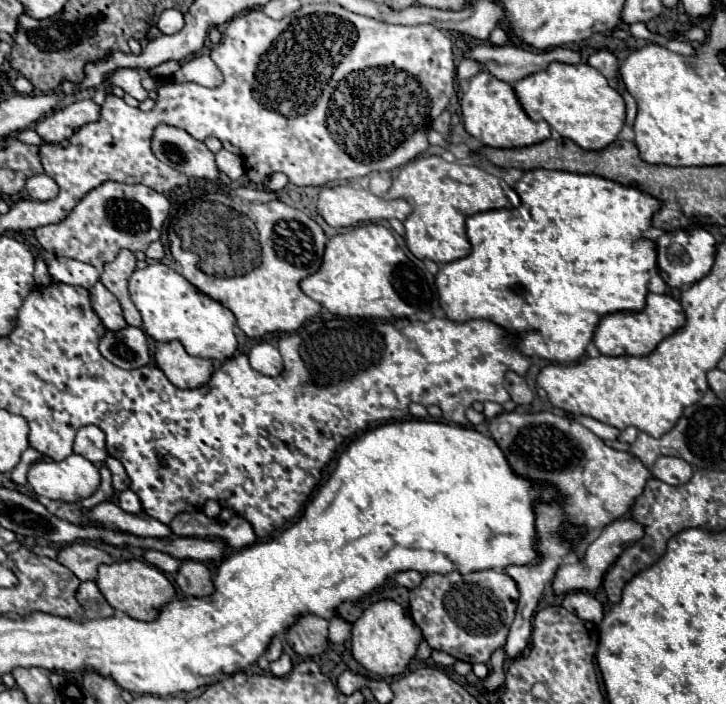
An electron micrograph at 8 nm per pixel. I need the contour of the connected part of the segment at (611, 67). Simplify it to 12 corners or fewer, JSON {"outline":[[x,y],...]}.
{"outline":[[600,49],[588,57],[608,85],[618,89],[618,59],[612,51]]}

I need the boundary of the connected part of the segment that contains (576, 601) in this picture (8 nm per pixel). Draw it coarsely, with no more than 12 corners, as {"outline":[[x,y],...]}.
{"outline":[[570,591],[562,607],[580,619],[600,623],[602,605],[586,591]]}

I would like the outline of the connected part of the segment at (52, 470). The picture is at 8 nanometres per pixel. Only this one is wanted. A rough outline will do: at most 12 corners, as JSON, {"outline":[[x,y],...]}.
{"outline":[[74,453],[32,463],[40,497],[78,501],[98,489],[94,463]]}

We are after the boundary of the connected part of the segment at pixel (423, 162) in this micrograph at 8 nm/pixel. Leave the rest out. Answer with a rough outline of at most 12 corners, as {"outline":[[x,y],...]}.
{"outline":[[418,157],[384,195],[404,199],[418,259],[466,257],[466,217],[520,205],[480,167]]}

